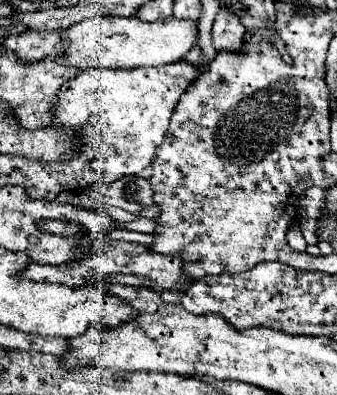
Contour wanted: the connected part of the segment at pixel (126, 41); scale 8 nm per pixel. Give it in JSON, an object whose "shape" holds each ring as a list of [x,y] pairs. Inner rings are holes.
{"shape":[[[97,16],[93,20],[83,20],[79,24],[69,26],[61,32],[61,40],[65,42],[63,64],[75,68],[141,68],[141,66],[161,66],[173,64],[191,46],[197,38],[195,22],[167,18],[165,22],[143,22],[137,16],[131,18],[109,18]]]}

